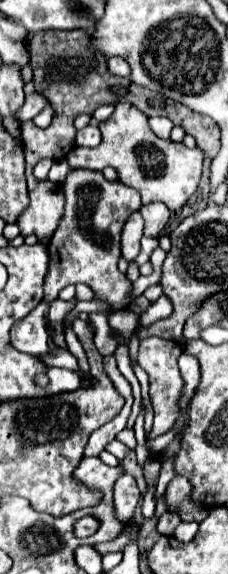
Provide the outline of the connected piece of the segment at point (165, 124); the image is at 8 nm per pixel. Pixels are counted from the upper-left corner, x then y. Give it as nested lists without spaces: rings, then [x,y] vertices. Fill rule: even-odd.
[[[149,118],[149,126],[151,126],[151,130],[157,134],[157,136],[161,136],[161,138],[169,138],[169,132],[171,132],[171,128],[173,128],[173,122],[169,120],[169,118]]]

